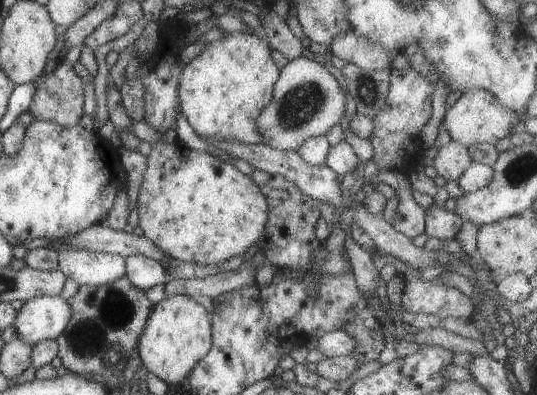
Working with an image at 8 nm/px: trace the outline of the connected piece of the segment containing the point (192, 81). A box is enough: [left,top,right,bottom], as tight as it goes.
[177,30,280,144]

